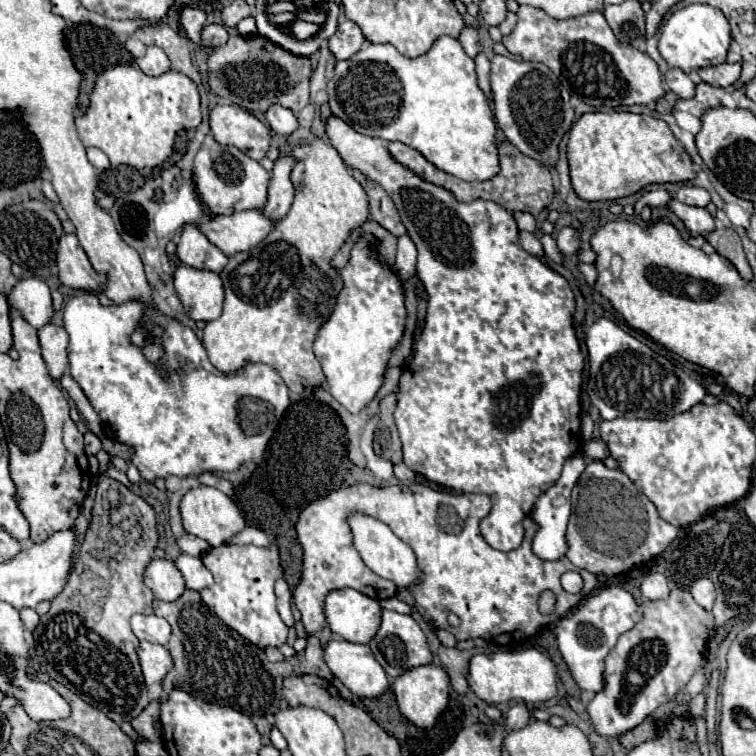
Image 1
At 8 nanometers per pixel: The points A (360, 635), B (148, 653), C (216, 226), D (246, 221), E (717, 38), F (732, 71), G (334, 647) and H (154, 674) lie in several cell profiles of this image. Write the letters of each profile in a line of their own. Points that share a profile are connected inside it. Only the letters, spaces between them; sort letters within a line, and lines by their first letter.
A
B H
C D
E
F
G

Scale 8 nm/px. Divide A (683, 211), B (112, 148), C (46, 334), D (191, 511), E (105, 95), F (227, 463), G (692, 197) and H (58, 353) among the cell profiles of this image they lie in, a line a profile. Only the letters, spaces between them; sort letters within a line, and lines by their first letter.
A
B E
C H
D
F
G

